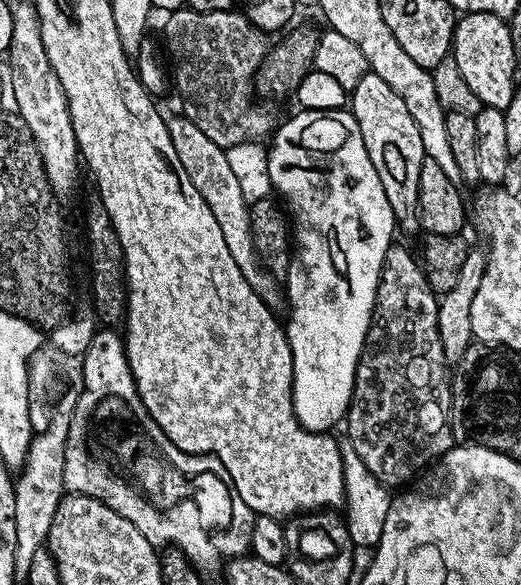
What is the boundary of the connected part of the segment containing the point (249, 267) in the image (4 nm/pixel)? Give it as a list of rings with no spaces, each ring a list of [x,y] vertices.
[[[183,114],[169,116],[167,120],[169,133],[171,134],[171,146],[175,146],[175,154],[179,154],[179,162],[183,162],[183,170],[187,170],[187,178],[191,178],[191,186],[199,190],[203,202],[215,214],[215,222],[219,222],[219,230],[223,234],[223,242],[227,242],[227,250],[231,258],[235,258],[235,266],[238,266],[243,278],[248,285],[255,290],[255,294],[263,298],[263,302],[274,312],[279,312],[286,307],[287,300],[282,287],[275,282],[276,277],[269,270],[259,265],[257,247],[253,241],[251,222],[249,221],[250,201],[243,198],[243,190],[227,162],[227,154],[224,148],[215,146],[195,122],[191,122]]]

